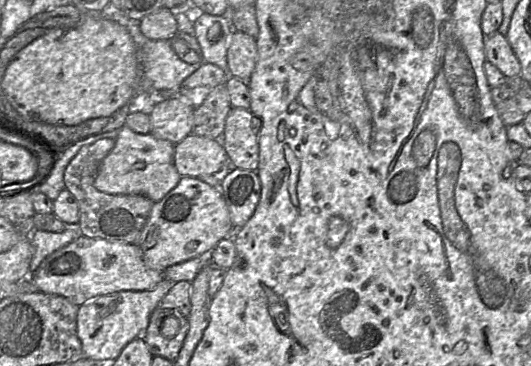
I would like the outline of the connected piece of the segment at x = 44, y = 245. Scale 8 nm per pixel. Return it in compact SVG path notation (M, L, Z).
M79 222L77 224L66 224L66 229L62 232L34 230L30 235L30 241L34 247L34 254L30 262L30 274L40 266L47 256L82 235Z

